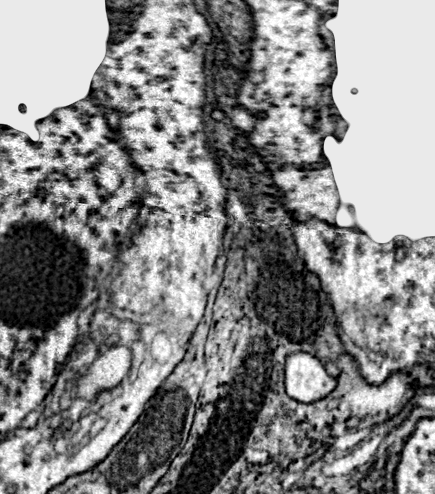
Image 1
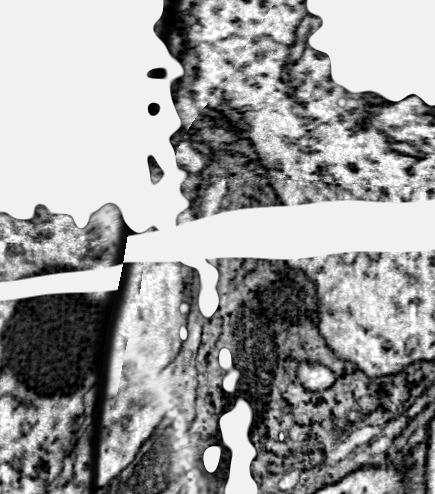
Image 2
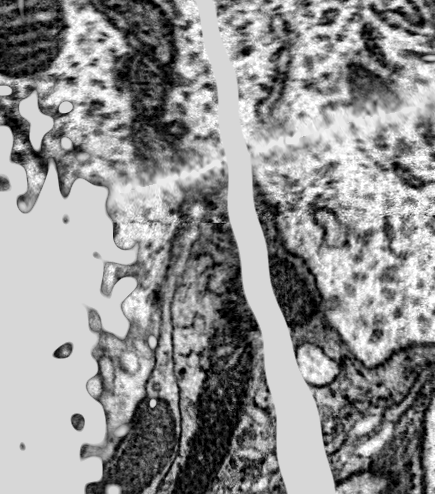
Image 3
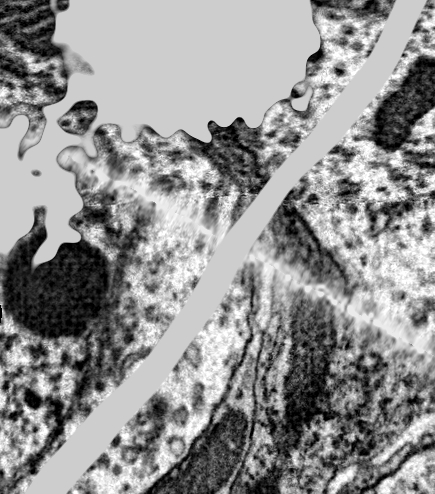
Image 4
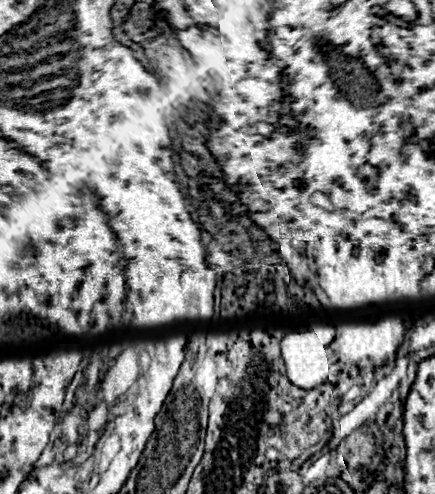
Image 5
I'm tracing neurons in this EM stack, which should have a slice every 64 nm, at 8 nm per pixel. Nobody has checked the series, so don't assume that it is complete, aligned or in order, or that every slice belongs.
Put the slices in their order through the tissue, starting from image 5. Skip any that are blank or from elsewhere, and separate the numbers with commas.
5, 1, 3, 2, 4

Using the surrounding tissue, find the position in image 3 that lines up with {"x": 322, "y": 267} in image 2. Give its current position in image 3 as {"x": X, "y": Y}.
{"x": 315, "y": 253}

